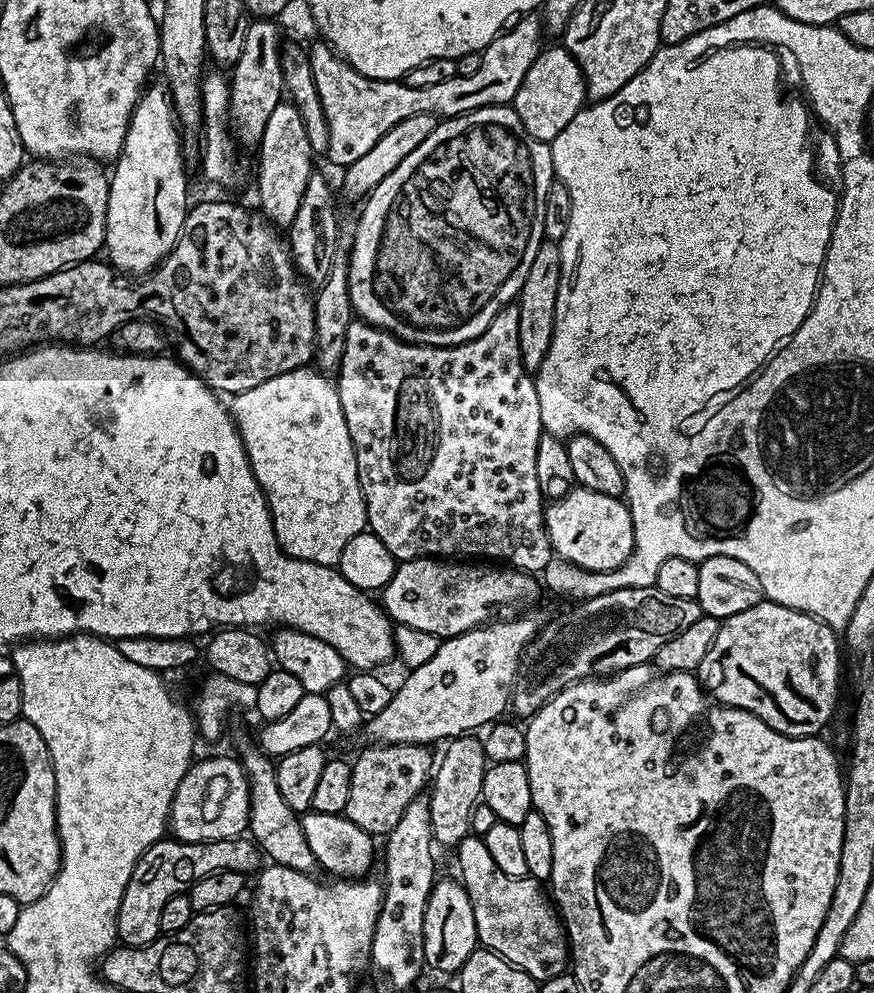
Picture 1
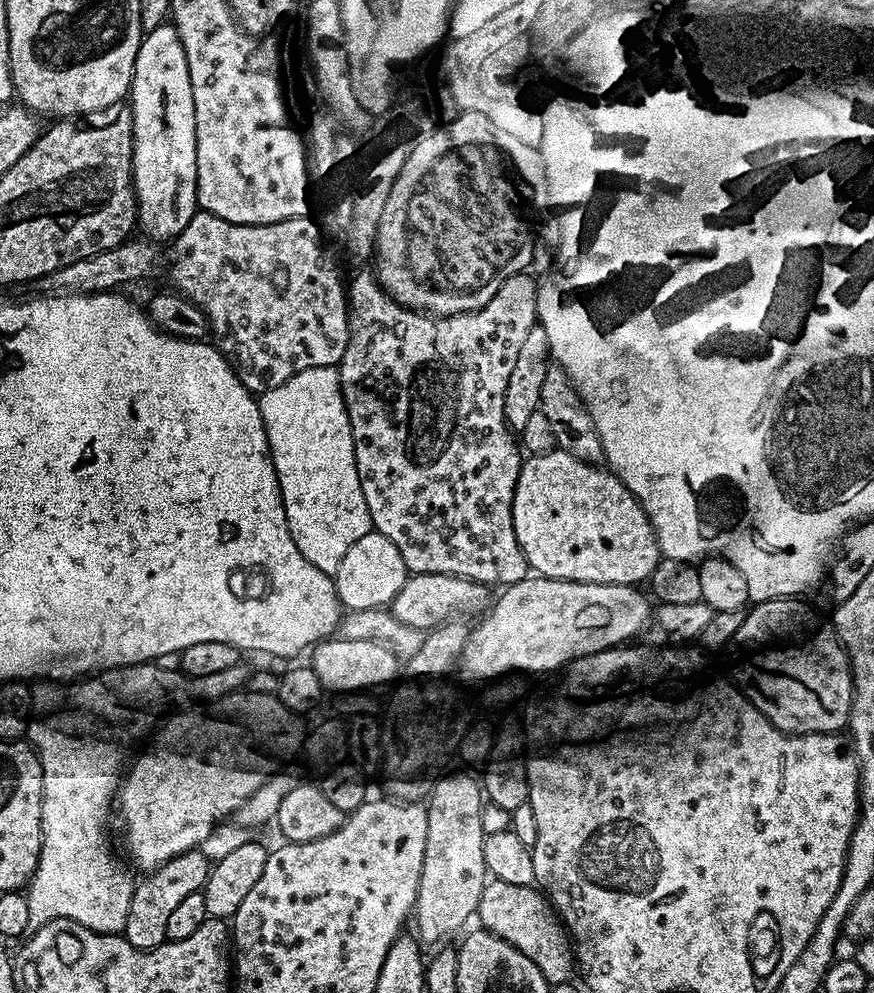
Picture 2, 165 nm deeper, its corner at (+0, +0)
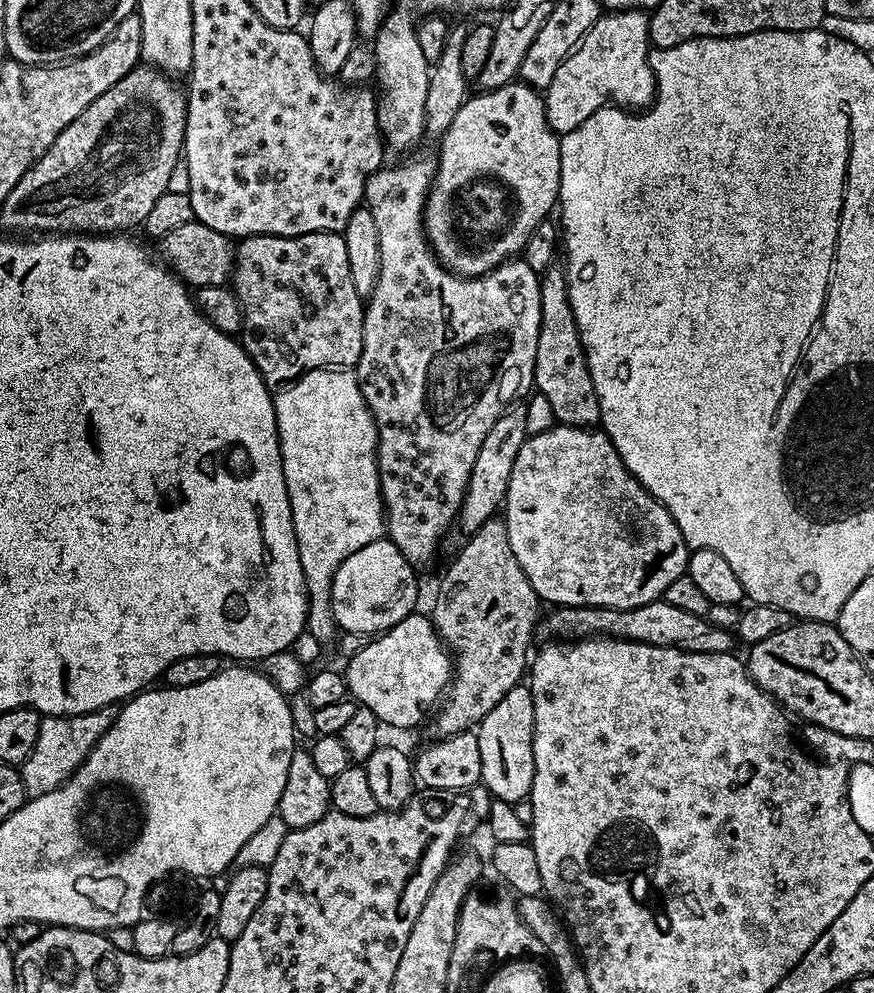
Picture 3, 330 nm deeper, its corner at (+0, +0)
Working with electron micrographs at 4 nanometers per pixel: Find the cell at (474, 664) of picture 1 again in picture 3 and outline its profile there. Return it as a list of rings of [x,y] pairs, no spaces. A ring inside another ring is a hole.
[[[662,598],[646,602],[637,608],[565,608],[557,607],[548,616],[548,628],[556,638],[592,638],[599,634],[614,640],[637,640],[659,648],[677,648],[680,652],[698,654],[722,654],[732,652],[734,636],[727,628],[719,628],[708,621],[707,616],[690,614],[670,606]]]

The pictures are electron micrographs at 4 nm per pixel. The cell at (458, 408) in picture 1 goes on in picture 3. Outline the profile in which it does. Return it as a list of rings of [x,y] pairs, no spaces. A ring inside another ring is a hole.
[[[435,155],[416,156],[405,164],[396,164],[393,168],[388,167],[382,166],[377,172],[371,173],[364,182],[363,203],[374,214],[374,222],[378,226],[380,265],[378,266],[378,282],[364,305],[362,354],[354,365],[354,371],[357,380],[360,381],[362,398],[366,398],[366,406],[372,417],[376,419],[376,465],[380,468],[380,493],[384,499],[387,539],[391,540],[394,546],[398,546],[398,550],[408,559],[409,564],[421,566],[420,564],[426,563],[435,554],[444,531],[451,524],[453,527],[454,521],[460,515],[470,470],[474,470],[474,458],[478,458],[478,450],[482,450],[482,442],[486,442],[486,434],[490,434],[490,429],[494,427],[494,422],[498,422],[501,414],[533,387],[532,375],[538,354],[538,330],[540,329],[540,276],[534,270],[530,270],[530,266],[526,266],[522,258],[505,260],[503,264],[490,270],[484,276],[465,278],[449,271],[433,252],[425,232],[425,204],[432,189],[432,180],[436,177],[437,157]]]

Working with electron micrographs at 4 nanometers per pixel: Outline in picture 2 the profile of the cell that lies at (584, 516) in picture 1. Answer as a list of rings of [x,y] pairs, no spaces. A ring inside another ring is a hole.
[[[559,450],[532,454],[521,463],[512,503],[514,534],[529,569],[537,576],[595,584],[640,586],[662,559],[648,515],[626,486],[607,467],[587,464]]]

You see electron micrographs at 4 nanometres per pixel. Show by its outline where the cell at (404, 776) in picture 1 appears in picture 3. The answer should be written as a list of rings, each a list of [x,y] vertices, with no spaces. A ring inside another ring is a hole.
[[[503,519],[487,520],[478,531],[471,533],[467,540],[468,545],[461,550],[460,557],[445,570],[444,577],[440,580],[436,605],[432,612],[430,611],[430,619],[436,632],[454,657],[446,699],[431,717],[431,735],[436,738],[467,732],[473,726],[479,725],[482,717],[494,710],[494,706],[502,702],[502,698],[506,698],[506,694],[515,684],[525,679],[526,669],[530,664],[528,647],[532,644],[532,631],[536,628],[536,619],[540,616],[540,608],[542,609],[540,597],[537,596],[534,586],[530,586],[522,566],[518,566],[518,558],[514,558],[510,550],[508,526]]]

